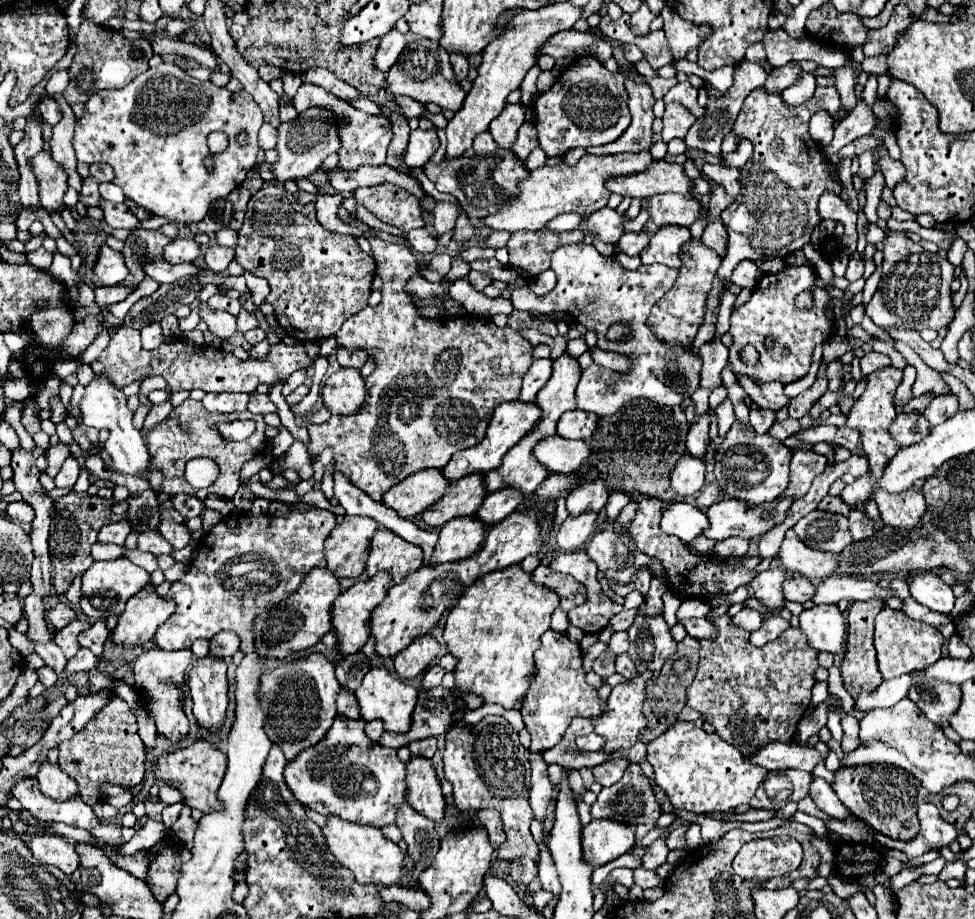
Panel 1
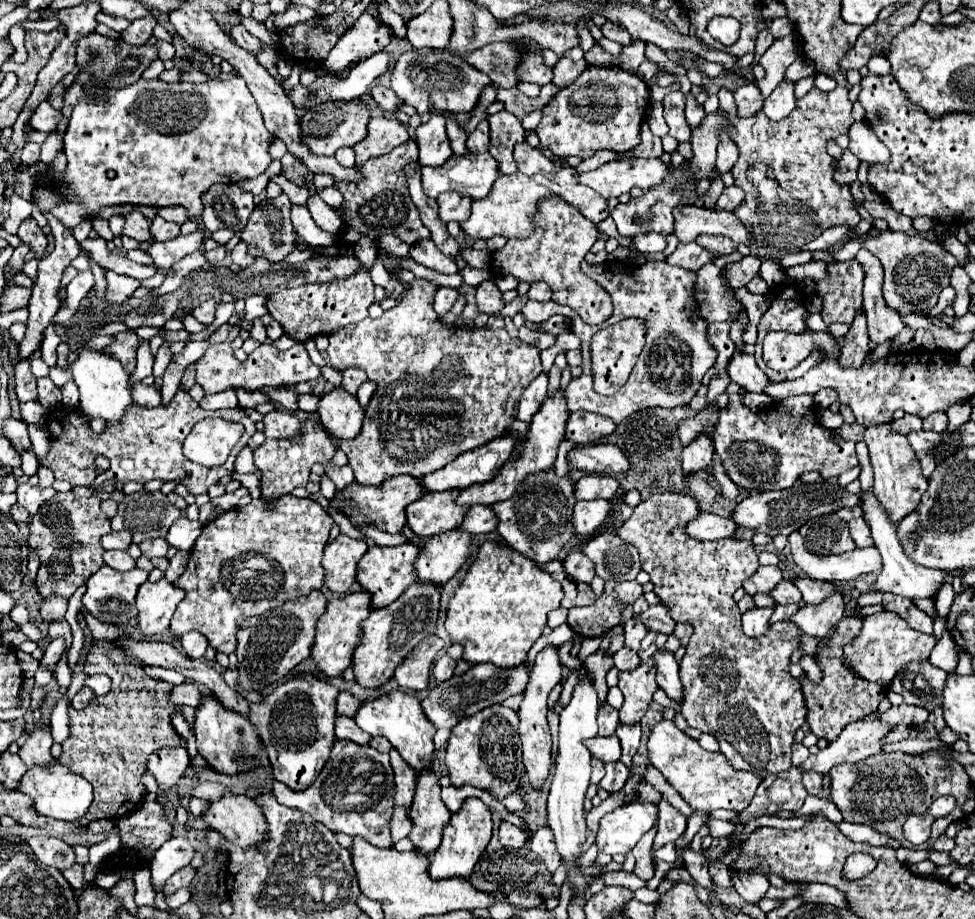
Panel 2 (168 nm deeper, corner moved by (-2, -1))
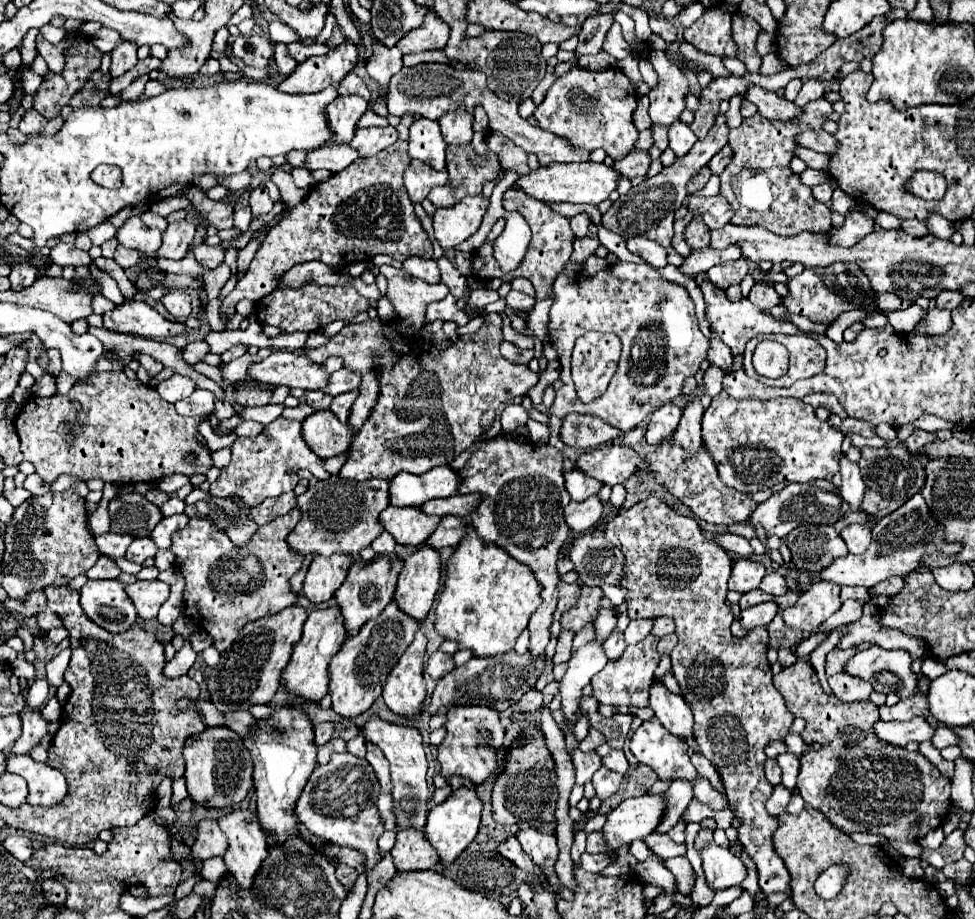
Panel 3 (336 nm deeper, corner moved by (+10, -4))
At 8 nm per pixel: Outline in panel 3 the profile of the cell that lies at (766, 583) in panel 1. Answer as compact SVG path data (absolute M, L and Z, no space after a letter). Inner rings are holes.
M748 558L732 560L732 576L730 576L728 588L746 594L746 592L760 586L764 574L766 574L764 566L754 560L748 560Z

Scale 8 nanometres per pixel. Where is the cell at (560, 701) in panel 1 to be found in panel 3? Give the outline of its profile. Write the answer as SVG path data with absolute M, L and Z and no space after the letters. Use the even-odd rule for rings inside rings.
M590 728L588 736L580 742L580 750L584 750L584 752L588 752L588 750L596 750L596 748L602 746L604 742L606 742L606 740L604 740L604 734L600 734L598 730Z

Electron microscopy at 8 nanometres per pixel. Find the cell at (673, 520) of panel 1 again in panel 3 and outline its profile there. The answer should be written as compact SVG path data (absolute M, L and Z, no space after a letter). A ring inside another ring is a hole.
M722 534L722 536L712 536L712 540L716 542L716 544L720 544L726 552L734 552L734 554L738 554L740 558L752 558L754 556L754 552L752 552L752 546L750 546L750 542L746 540L746 538L742 538L742 536L736 536L736 534Z

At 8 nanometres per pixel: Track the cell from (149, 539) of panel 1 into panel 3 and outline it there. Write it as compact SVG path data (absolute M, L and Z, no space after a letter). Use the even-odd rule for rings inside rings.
M136 538L128 550L126 550L126 560L142 564L146 558L152 558L156 554L156 544L152 544L152 538Z

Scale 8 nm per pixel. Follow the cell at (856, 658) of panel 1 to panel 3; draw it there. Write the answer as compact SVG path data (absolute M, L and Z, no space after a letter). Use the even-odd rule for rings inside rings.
M800 658L794 666L788 666L776 674L774 686L784 696L788 710L796 718L806 720L806 728L800 736L806 744L814 746L814 750L800 756L800 774L796 782L796 788L806 804L822 812L838 830L846 834L870 832L882 834L890 840L902 838L914 842L942 824L950 808L950 780L942 776L938 768L930 764L920 752L908 752L906 748L894 744L880 744L880 740L872 736L872 724L880 720L878 706L874 702L862 700L848 704L836 696L824 694L816 672L806 658Z

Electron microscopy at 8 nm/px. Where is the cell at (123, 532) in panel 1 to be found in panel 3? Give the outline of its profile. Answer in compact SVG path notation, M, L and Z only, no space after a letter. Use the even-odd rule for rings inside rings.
M102 534L96 538L96 546L102 554L110 556L110 558L122 558L126 548L130 546L132 542L132 536L128 534Z

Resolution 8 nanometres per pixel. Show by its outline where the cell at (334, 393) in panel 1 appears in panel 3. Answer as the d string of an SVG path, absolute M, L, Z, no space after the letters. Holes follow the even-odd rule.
M314 412L302 422L302 432L304 442L322 460L344 454L352 442L352 432L332 412Z

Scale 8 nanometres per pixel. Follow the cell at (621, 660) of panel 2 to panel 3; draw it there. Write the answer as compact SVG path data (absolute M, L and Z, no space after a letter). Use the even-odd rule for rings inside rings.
M614 630L614 632L610 634L610 638L604 642L604 652L606 652L606 656L608 656L610 660L618 658L618 656L624 652L624 648L626 648L624 634L618 632L618 630Z

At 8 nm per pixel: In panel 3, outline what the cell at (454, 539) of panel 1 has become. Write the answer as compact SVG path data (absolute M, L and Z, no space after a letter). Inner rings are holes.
M420 546L418 552L404 560L394 600L404 614L416 618L416 622L424 622L438 588L440 554L430 546Z

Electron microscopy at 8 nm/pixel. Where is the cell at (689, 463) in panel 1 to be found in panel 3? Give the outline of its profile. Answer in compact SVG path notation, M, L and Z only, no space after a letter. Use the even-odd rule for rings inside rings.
M700 396L692 398L688 402L688 406L684 408L684 414L680 418L680 424L674 432L676 442L688 452L688 454L696 454L702 446L702 434L700 434L700 422L702 422L702 414L704 414L704 406L700 402Z

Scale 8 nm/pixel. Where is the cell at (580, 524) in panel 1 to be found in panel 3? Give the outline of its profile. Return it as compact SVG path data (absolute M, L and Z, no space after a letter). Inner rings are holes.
M590 496L582 502L570 500L570 504L564 508L564 518L574 532L586 532L600 520L600 516L602 516L602 502L598 496Z

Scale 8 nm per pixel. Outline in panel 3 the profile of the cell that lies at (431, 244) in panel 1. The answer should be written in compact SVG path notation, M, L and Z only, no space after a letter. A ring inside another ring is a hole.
M410 258L404 262L404 270L428 284L438 284L440 282L440 270L434 260L420 260L420 258Z

